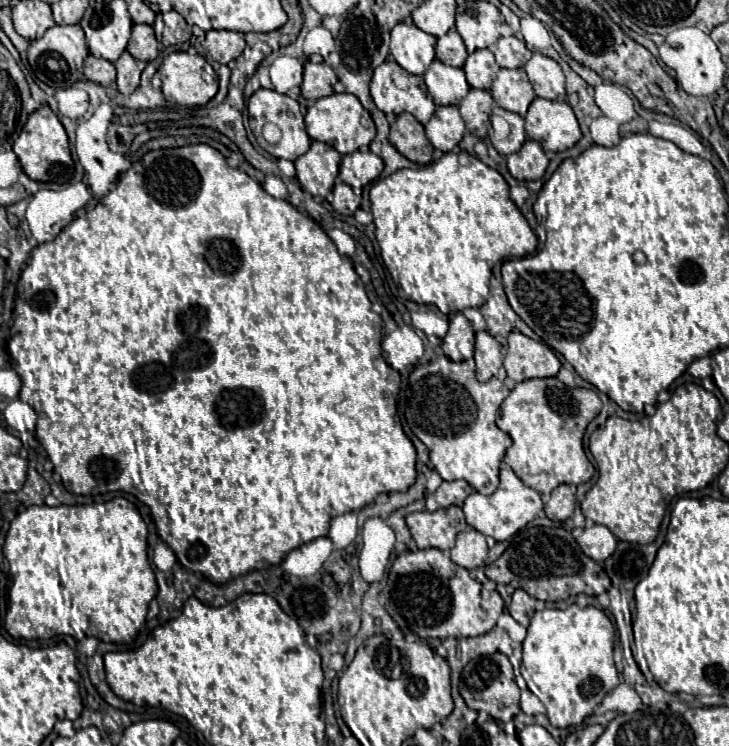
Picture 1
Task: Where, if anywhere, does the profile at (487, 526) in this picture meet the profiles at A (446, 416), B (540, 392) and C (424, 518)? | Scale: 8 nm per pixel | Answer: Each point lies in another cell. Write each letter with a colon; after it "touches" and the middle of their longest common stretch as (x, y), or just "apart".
A: touches (495, 488)
B: touches (523, 481)
C: touches (464, 516)

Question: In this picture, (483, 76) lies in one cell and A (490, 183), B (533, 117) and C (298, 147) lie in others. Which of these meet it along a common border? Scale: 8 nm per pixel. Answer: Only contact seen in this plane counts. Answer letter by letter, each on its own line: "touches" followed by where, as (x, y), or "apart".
A: apart
B: apart
C: apart

